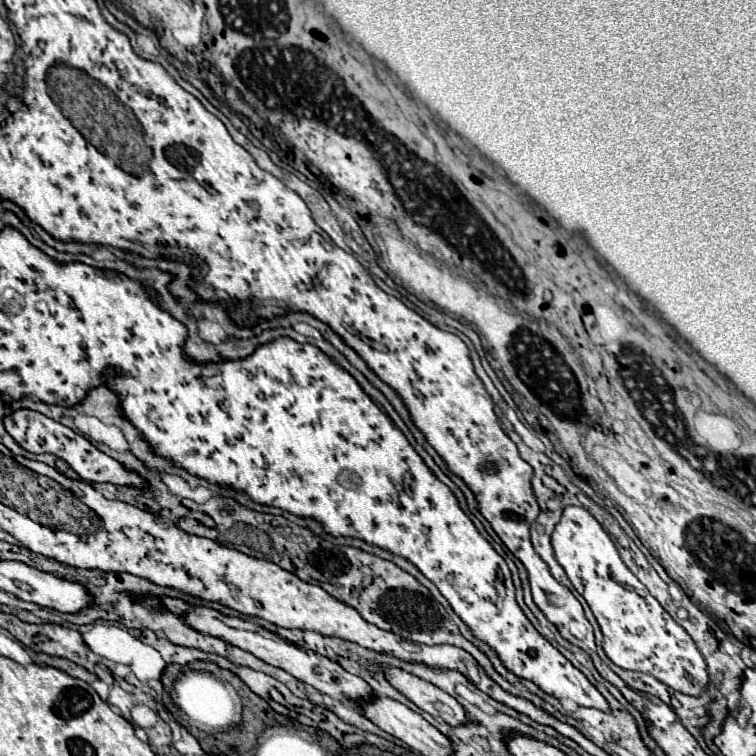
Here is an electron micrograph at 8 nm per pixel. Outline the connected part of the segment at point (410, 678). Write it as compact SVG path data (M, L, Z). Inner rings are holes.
M383 665L381 667L385 673L385 679L399 689L409 701L413 701L417 707L421 707L423 711L427 711L429 715L433 715L439 721L445 721L449 725L459 725L467 721L465 709L445 691L441 691L439 687L435 687L429 681L423 681L399 667L391 667L391 665Z

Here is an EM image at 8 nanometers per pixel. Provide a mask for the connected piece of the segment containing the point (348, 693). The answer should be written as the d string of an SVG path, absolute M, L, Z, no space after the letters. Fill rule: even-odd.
M161 597L161 607L177 617L181 617L185 621L187 627L203 633L203 635L211 635L211 637L217 637L217 639L223 639L243 651L249 651L251 655L263 659L265 663L273 665L273 667L279 667L279 669L285 669L287 673L291 673L295 679L303 681L303 683L309 683L313 685L317 691L333 697L333 699L339 699L339 701L351 701L355 703L357 699L363 699L367 697L373 689L357 675L351 675L347 673L345 669L341 669L337 663L333 663L331 659L311 651L311 649L303 649L303 647L297 647L289 641L285 641L283 637L279 637L277 633L271 633L255 623L249 623L245 619L239 619L239 617L231 617L231 615L223 615L221 611L215 611L215 609L209 609L209 607L203 607L203 605L191 605L183 599L177 599L177 597Z

